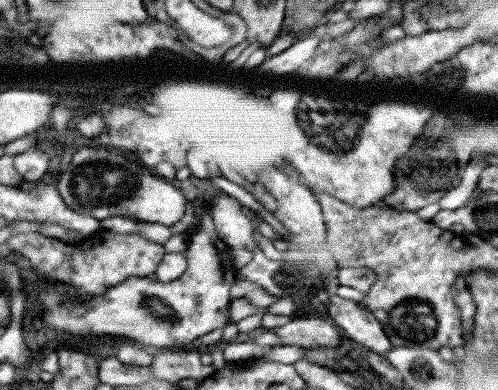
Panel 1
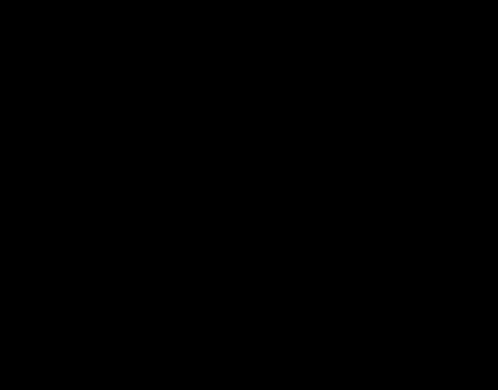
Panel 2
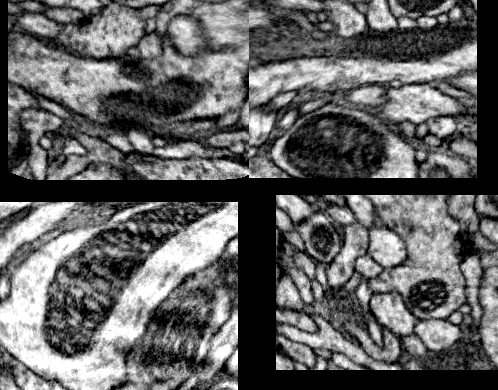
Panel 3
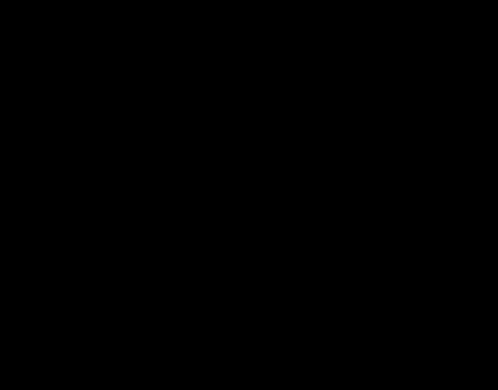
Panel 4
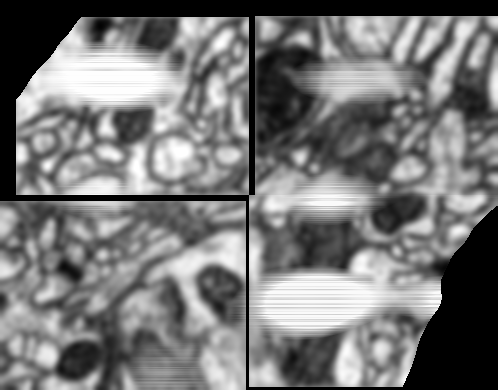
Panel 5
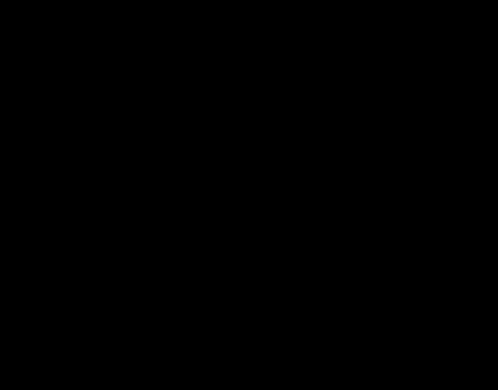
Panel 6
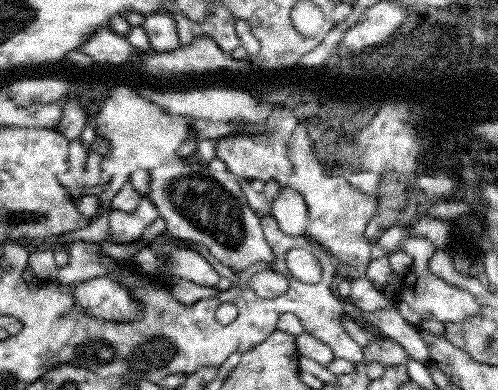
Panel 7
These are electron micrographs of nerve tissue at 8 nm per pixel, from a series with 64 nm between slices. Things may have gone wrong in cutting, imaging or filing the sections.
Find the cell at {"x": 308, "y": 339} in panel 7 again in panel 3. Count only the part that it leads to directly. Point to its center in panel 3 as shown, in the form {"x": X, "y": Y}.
{"x": 299, "y": 353}

